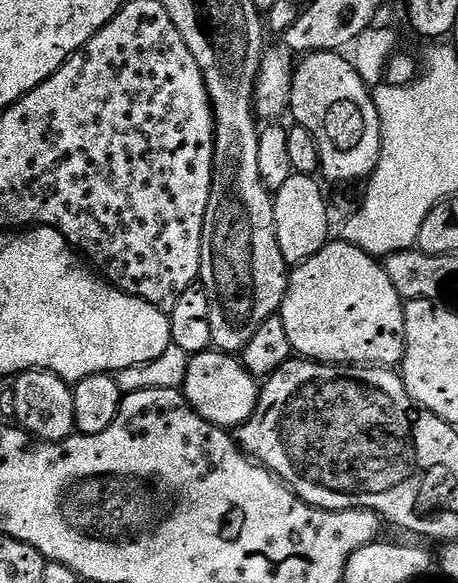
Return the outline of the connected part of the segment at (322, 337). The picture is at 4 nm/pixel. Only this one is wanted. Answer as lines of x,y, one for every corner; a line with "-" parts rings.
342,239
332,240
323,246
317,255
305,259
290,270
287,279
287,290
283,296
283,306
279,308
277,316
282,319
292,350
300,358
312,361
321,361
332,365
358,365
360,367
395,367
403,360
403,307
404,300
397,295
397,287
389,283
389,275
384,271
382,264
376,258
369,256
365,251
353,247
348,241

